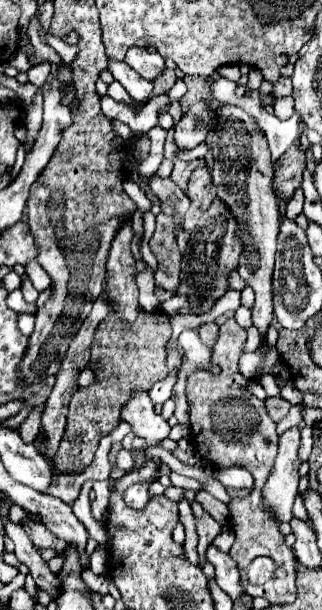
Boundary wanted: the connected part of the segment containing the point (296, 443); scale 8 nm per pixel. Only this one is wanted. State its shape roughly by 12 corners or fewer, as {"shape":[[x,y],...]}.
{"shape":[[301,430],[279,438],[263,498],[279,522],[293,518]]}

